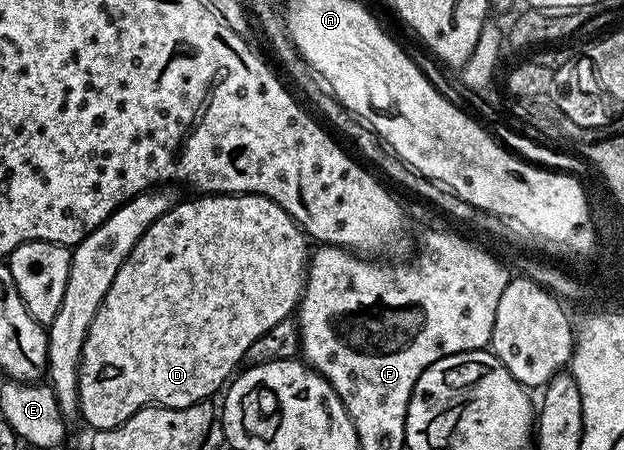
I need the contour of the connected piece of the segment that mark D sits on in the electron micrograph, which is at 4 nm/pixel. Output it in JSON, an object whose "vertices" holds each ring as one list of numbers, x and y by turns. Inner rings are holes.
{"vertices":[[202,194,202,195,199,195,199,196,198,196,198,197,197,197,197,198,190,198,190,199,194,199,194,200,186,200,186,201,184,201,184,202,183,202,183,204,182,204,182,201,181,201,181,202,178,202,178,203,175,203,175,205,174,205,174,207,172,207,172,208,170,208,170,209,168,209,168,210,167,210,167,211,166,211,166,213,165,213,165,214,163,214,163,215,162,215,162,216,161,216,161,217,160,217,160,218,159,218,159,219,158,219,158,220,157,220,157,221,156,221,156,222,152,222,152,226,148,226,148,230,147,230,147,231,146,231,146,232,145,232,145,233,144,233,144,234,143,234,143,235,142,235,142,237,141,237,141,238,140,238,140,242,136,242,136,246,135,246,135,247,134,247,134,249,133,249,133,250,132,250,132,254,128,254,128,258,127,258,127,259,126,259,126,261,125,261,125,262,124,262,124,266,120,266,120,274,116,274,116,278,112,278,112,286,108,286,108,294,104,294,104,302,103,302,103,303,102,303,102,305,101,305,101,306,100,306,100,310,96,310,96,318,92,318,92,326,91,326,91,327,90,327,90,329,89,329,89,330,88,330,88,338,84,338,84,350,83,350,83,351,82,351,82,361,81,361,81,362,80,362,80,370,79,370,79,371,78,371,78,411,79,411,79,413,80,413,80,416,81,416,81,419,83,419,83,418,84,418,84,419,86,419,86,420,87,420,87,422,88,422,88,423,90,423,90,424,91,424,91,426,92,426,92,427,91,427,91,429,94,429,94,430,97,430,97,429,104,429,104,428,114,428,114,427,120,427,120,426,121,426,121,424,122,424,122,423,124,423,124,422,128,422,128,420,129,420,129,419,130,419,130,418,132,418,132,416,133,416,133,415,134,415,134,414,136,414,136,412,137,412,137,411,139,411,139,410,140,410,140,409,142,409,142,408,146,408,146,407,148,407,148,406,150,406,150,405,158,405,158,406,160,406,160,407,166,407,166,408,182,408,182,407,188,407,188,406,192,406,192,405,193,405,193,404,196,404,196,403,200,403,200,401,201,401,201,400,209,400,209,399,211,399,211,397,213,397,213,396,214,396,214,394,213,394,213,392,218,392,218,391,219,391,219,392,218,392,218,393,221,393,221,392,222,392,222,391,223,391,223,388,224,388,224,385,225,385,225,384,226,384,226,383,227,383,227,381,229,381,229,380,230,380,230,379,231,379,231,377,233,377,233,376,234,376,234,375,235,375,235,373,237,373,237,372,238,372,238,371,239,371,239,368,240,368,240,365,241,365,241,364,242,364,242,363,243,363,243,361,245,361,245,359,246,359,246,351,247,351,247,350,248,350,248,348,249,348,249,347,250,347,250,346,252,346,252,344,253,344,253,343,254,343,254,342,256,342,256,340,257,340,257,339,258,339,258,338,260,338,260,336,261,336,261,335,263,335,263,334,265,334,265,332,266,332,266,331,268,331,268,330,271,330,271,329,272,329,272,328,273,328,273,327,274,327,274,326,276,326,276,324,277,324,277,323,278,323,278,322,280,322,280,321,281,321,281,320,282,320,282,319,288,319,288,318,290,318,290,317,291,317,291,316,292,316,292,313,293,313,293,312,294,312,294,311,295,311,295,309,297,309,297,306,298,306,298,301,299,301,299,300,301,300,301,299,302,299,302,292,303,292,303,291,304,291,304,289,306,289,306,269,307,269,307,267,308,267,308,265,309,265,309,263,310,263,310,257,311,257,311,255,312,255,312,244,311,244,311,241,310,241,310,240,309,240,309,239,308,239,308,237,307,237,307,235,306,235,306,233,305,233,305,232,303,232,303,230,302,230,302,227,300,227,300,225,299,225,299,224,297,224,297,222,296,222,296,221,294,221,294,219,293,219,293,218,291,218,291,216,289,216,289,215,288,215,288,214,287,214,287,212,286,212,286,211,285,211,285,210,284,210,284,209,282,209,282,208,281,208,281,207,280,207,280,206,276,206,276,202,272,202,272,201,271,201,271,200,269,200,269,199,268,199,268,198,264,198,264,197,263,197,263,196,240,196,240,195,237,195,237,194]]}

